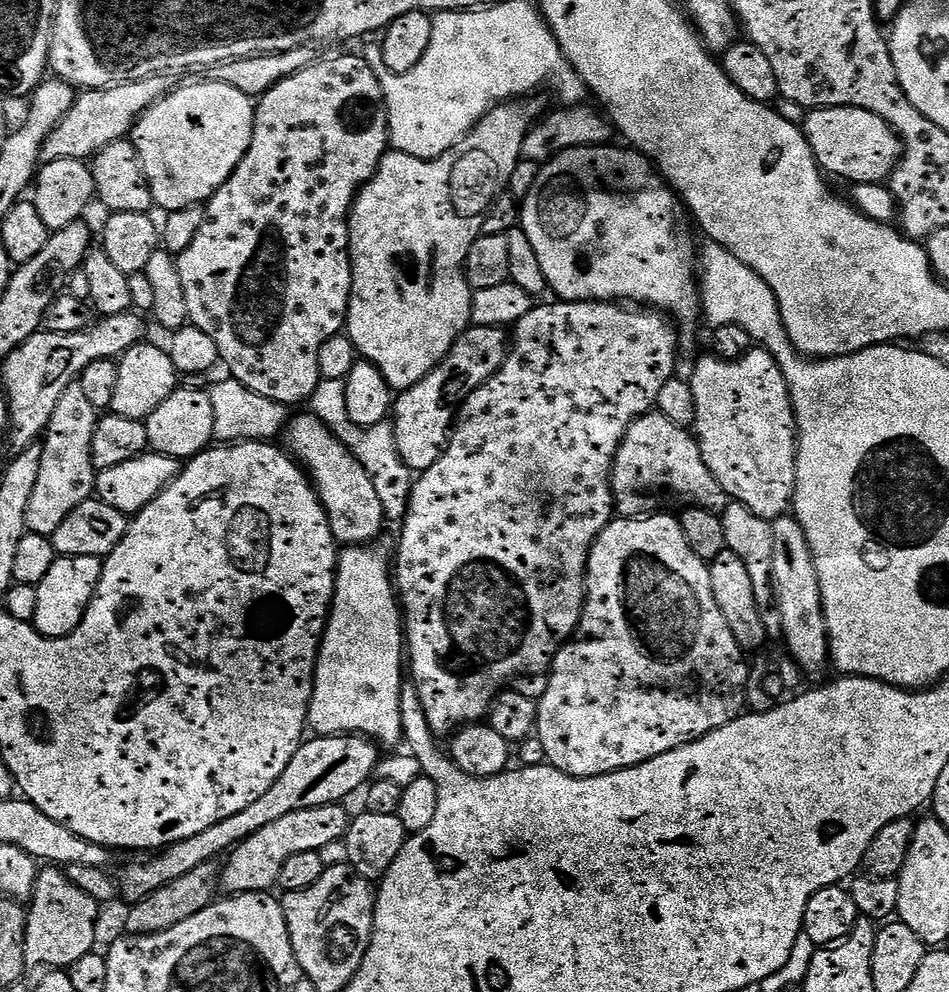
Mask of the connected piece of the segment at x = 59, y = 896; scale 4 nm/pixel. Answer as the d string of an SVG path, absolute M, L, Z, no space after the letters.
M48 866L36 877L36 893L27 905L28 925L26 926L26 962L29 966L45 964L48 970L67 970L78 958L90 954L96 945L96 919L100 916L101 905L84 893L59 867Z

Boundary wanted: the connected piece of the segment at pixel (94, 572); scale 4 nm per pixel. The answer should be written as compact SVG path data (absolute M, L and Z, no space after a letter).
M62 556L50 566L42 582L36 585L38 610L34 610L31 623L39 635L57 640L68 636L82 622L86 610L96 593L104 565L99 556Z

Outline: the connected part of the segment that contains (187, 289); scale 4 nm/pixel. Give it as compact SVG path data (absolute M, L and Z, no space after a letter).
M336 56L333 60L313 62L299 72L279 80L273 88L259 97L256 104L254 138L250 150L238 162L234 174L212 195L204 209L202 230L186 246L177 259L178 274L182 278L182 291L186 293L186 310L191 327L202 330L218 346L223 367L228 367L231 379L242 386L262 394L285 406L311 401L314 390L320 385L319 351L330 338L341 335L348 322L348 303L352 297L352 263L348 257L348 217L360 189L371 180L382 158L389 151L388 109L384 106L384 91L380 76L360 56Z

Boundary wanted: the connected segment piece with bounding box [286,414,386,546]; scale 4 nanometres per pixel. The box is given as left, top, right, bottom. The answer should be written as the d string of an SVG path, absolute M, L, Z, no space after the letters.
M293 415L286 425L287 436L291 455L308 473L319 495L320 505L328 512L337 545L368 544L378 539L380 531L386 527L382 501L370 483L370 474L362 470L362 462L352 456L352 451L317 416Z

